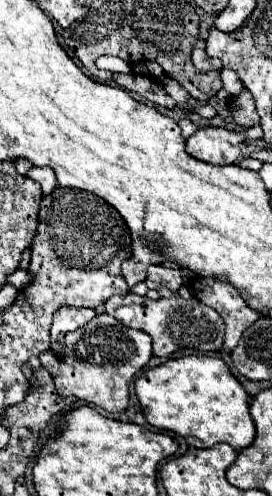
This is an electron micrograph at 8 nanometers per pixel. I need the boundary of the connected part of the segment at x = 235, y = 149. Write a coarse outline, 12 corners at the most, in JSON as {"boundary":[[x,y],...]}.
{"boundary":[[197,129],[187,153],[211,165],[233,165],[243,135]]}

